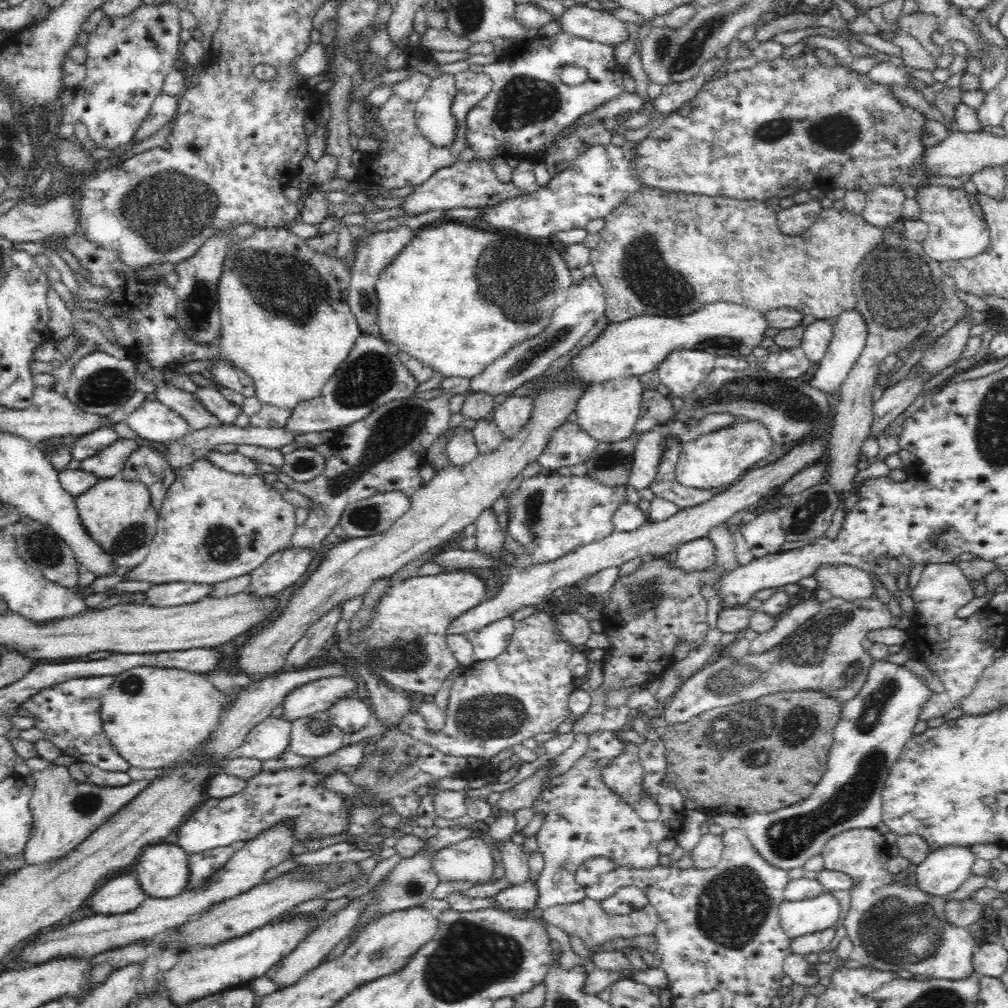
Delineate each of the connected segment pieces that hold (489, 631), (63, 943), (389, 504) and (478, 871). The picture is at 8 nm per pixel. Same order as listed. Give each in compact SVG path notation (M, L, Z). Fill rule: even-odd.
M512 616L496 618L476 633L471 643L478 661L490 660L504 652L512 640L515 622Z
M283 821L276 827L270 828L268 831L264 830L255 838L246 841L244 847L238 852L234 852L224 867L212 874L210 882L206 882L206 886L200 886L192 892L183 891L173 898L148 896L138 908L124 914L103 915L98 913L90 916L90 918L82 918L78 922L72 922L60 930L54 930L50 934L40 936L32 944L28 944L20 952L16 964L26 960L26 964L22 964L22 966L38 965L52 959L78 956L91 959L100 952L114 950L114 948L120 948L124 944L140 942L140 940L147 940L156 934L167 932L168 928L176 928L176 926L184 924L193 915L198 915L199 912L206 910L209 906L215 906L224 900L235 898L250 888L261 884L267 870L278 866L292 855L294 844L296 844L294 825Z
M401 491L381 493L350 503L339 525L347 538L358 538L387 531L411 507L411 497Z
M479 834L440 850L432 858L432 867L440 880L463 880L474 885L496 882L502 875Z

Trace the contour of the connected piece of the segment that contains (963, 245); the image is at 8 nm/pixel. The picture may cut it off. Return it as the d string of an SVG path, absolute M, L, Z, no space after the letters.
M922 185L916 188L914 199L920 207L919 219L927 224L928 236L923 240L925 254L939 263L951 260L974 258L984 252L989 244L989 228L974 213L964 188L946 185Z

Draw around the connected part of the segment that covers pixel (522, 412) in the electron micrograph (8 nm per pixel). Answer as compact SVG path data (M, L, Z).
M510 395L494 409L495 425L502 431L504 438L513 439L528 425L534 414L534 402L530 398Z

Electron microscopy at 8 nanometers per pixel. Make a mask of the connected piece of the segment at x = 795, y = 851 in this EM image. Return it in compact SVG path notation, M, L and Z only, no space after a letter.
M888 660L872 663L860 692L842 704L826 770L810 796L774 812L741 818L740 828L766 863L789 872L820 855L827 842L840 832L876 829L881 822L882 795L889 770L914 735L920 711L932 693L927 682L905 665Z

